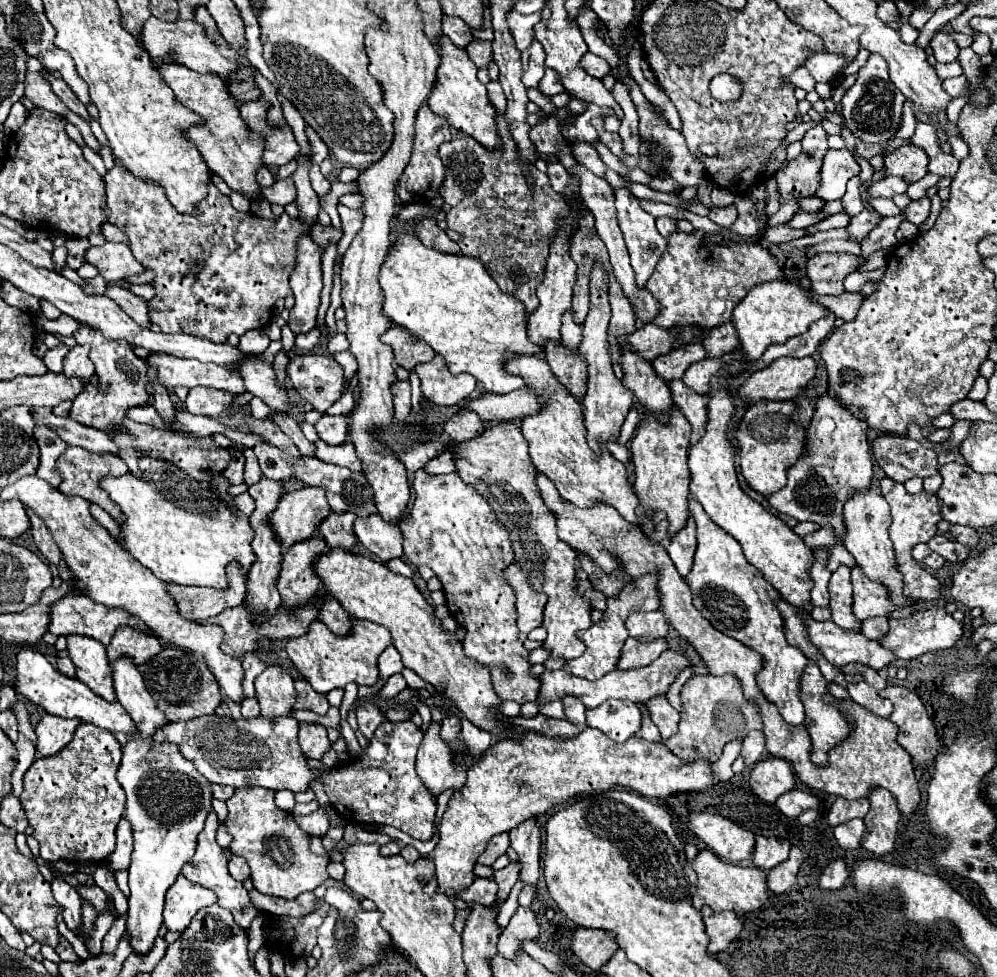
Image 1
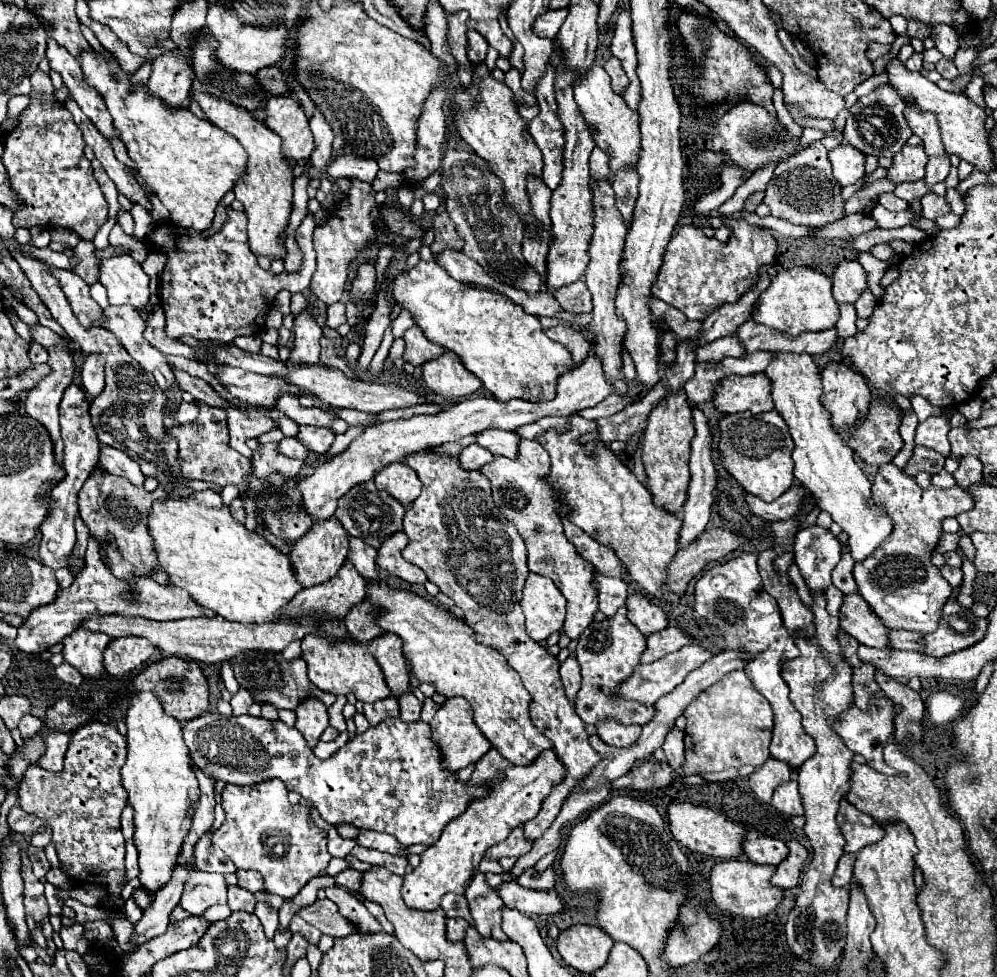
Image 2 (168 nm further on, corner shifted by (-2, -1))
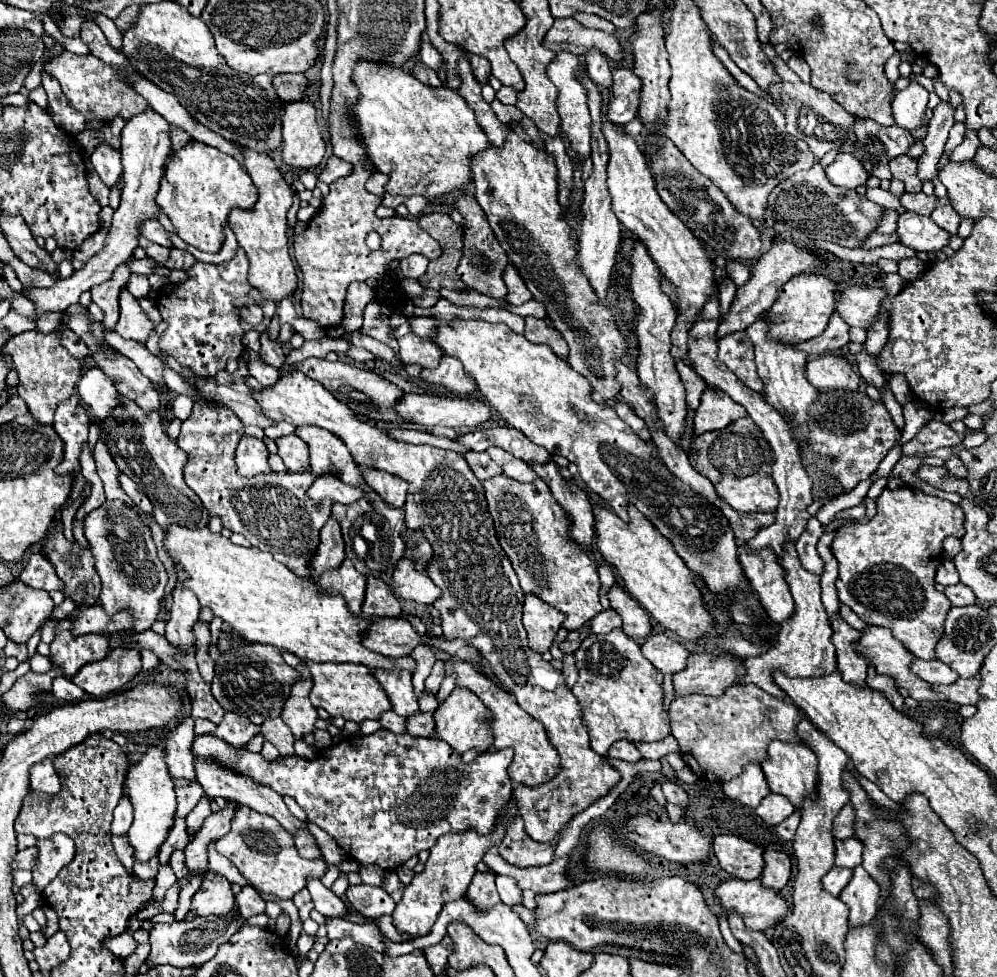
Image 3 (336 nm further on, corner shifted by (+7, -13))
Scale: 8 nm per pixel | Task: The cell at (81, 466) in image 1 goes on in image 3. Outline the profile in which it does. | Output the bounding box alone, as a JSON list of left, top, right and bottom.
[83,499,167,633]

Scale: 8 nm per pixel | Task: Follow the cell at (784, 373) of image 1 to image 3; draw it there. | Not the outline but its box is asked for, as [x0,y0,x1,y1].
[695,387,747,435]

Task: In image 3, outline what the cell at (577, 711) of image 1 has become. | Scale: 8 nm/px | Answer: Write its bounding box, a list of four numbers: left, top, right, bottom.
[561,655,577,689]

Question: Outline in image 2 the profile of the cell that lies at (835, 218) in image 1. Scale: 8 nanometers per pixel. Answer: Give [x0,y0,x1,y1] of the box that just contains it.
[888,145,928,183]

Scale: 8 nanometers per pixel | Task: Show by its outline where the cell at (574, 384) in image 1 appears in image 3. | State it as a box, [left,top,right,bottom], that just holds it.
[525,317,569,359]

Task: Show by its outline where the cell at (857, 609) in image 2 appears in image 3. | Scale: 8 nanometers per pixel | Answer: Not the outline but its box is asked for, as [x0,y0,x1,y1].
[855,625,943,701]

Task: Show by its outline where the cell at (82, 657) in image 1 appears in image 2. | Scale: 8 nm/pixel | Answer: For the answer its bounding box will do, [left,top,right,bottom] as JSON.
[62,627,110,677]

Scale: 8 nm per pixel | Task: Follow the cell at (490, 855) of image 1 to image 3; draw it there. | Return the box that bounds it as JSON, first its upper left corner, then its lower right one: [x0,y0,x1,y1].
[499,815,553,867]

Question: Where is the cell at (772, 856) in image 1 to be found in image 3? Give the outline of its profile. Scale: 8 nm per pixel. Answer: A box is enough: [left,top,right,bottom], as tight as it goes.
[713,835,763,879]

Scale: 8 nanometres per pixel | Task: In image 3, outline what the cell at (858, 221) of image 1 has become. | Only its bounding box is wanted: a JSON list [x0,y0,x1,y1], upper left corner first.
[897,211,949,253]

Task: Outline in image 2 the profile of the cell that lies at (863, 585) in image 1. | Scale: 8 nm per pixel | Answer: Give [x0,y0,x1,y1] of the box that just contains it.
[854,463,974,635]

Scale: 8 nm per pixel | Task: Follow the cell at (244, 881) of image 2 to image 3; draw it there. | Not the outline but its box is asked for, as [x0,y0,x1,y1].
[235,885,265,919]

